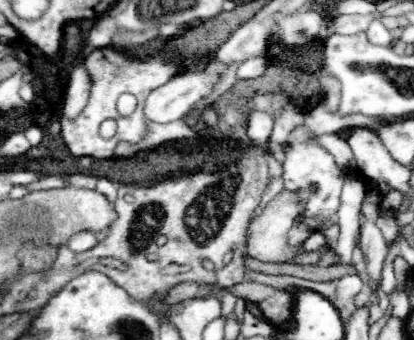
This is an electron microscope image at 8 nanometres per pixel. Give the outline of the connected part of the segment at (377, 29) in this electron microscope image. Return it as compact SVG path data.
M374 20L372 22L372 26L366 30L366 36L368 36L368 40L372 42L372 44L390 44L392 42L392 36L390 36L390 32L382 26L382 22L380 20Z

